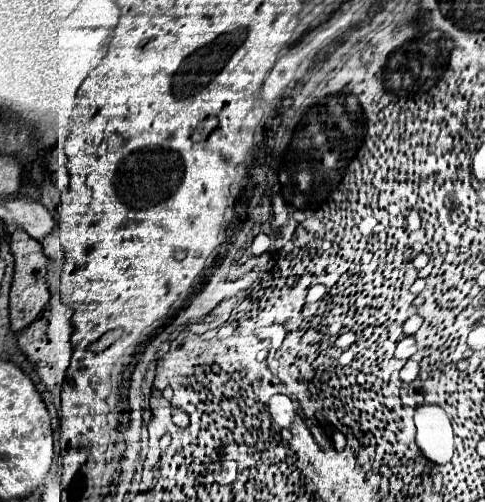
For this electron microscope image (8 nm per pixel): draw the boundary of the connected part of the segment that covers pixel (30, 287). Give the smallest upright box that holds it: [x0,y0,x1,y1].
[9,229,51,333]

